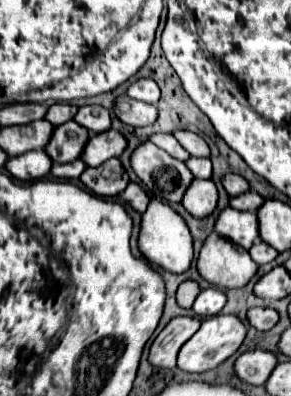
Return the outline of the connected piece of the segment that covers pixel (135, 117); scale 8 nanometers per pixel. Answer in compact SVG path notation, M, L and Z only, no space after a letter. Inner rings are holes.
M127 94L119 96L115 102L115 114L129 126L149 126L157 120L157 108L147 102L139 102L129 98Z

